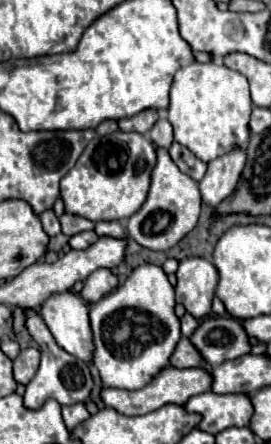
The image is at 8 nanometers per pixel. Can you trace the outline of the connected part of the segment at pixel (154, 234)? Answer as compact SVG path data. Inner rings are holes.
M158 147L156 153L158 153L158 161L152 171L152 185L150 185L148 197L146 197L144 205L128 219L126 227L128 227L128 235L138 245L152 249L152 251L166 251L166 249L174 247L188 231L192 231L196 227L196 221L200 217L202 197L200 197L198 183L194 179L190 179L188 175L184 175L174 165L174 161L170 159L166 149Z

